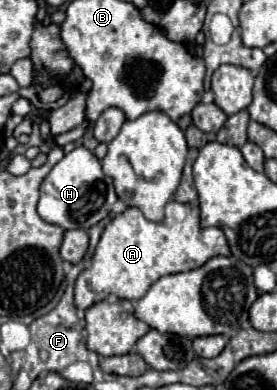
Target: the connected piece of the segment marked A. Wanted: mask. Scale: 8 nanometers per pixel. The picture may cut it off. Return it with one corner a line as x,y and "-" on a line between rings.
168,202
162,222
150,222
138,208
126,208
106,224
90,268
82,270
76,280
74,304
76,308
86,310
110,294
126,300
138,300
158,278
194,270
214,256
228,254
228,242
220,228
200,228
200,210
196,202

